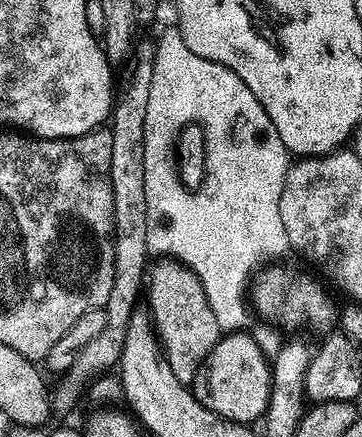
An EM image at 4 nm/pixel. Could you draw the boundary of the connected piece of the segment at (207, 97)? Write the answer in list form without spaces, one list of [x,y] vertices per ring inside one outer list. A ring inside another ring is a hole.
[[[176,28],[166,31],[160,42],[155,43],[155,48],[154,76],[144,125],[148,248],[153,255],[174,258],[191,268],[206,292],[206,300],[210,300],[214,320],[218,320],[221,331],[240,332],[247,327],[244,326],[248,322],[249,310],[245,302],[246,291],[254,271],[261,265],[260,257],[272,258],[290,250],[286,228],[282,228],[282,212],[278,212],[290,155],[286,144],[282,144],[282,136],[278,136],[278,128],[274,128],[262,104],[254,100],[254,92],[250,92],[250,88],[246,88],[230,68],[202,56],[194,56]],[[220,114],[224,114],[224,130],[220,130]],[[195,118],[200,118],[200,122],[208,126],[208,135],[202,139],[202,160],[208,166],[208,186],[204,186],[204,194],[192,195],[182,184],[178,164],[171,161],[170,156],[173,135],[189,129]]]

